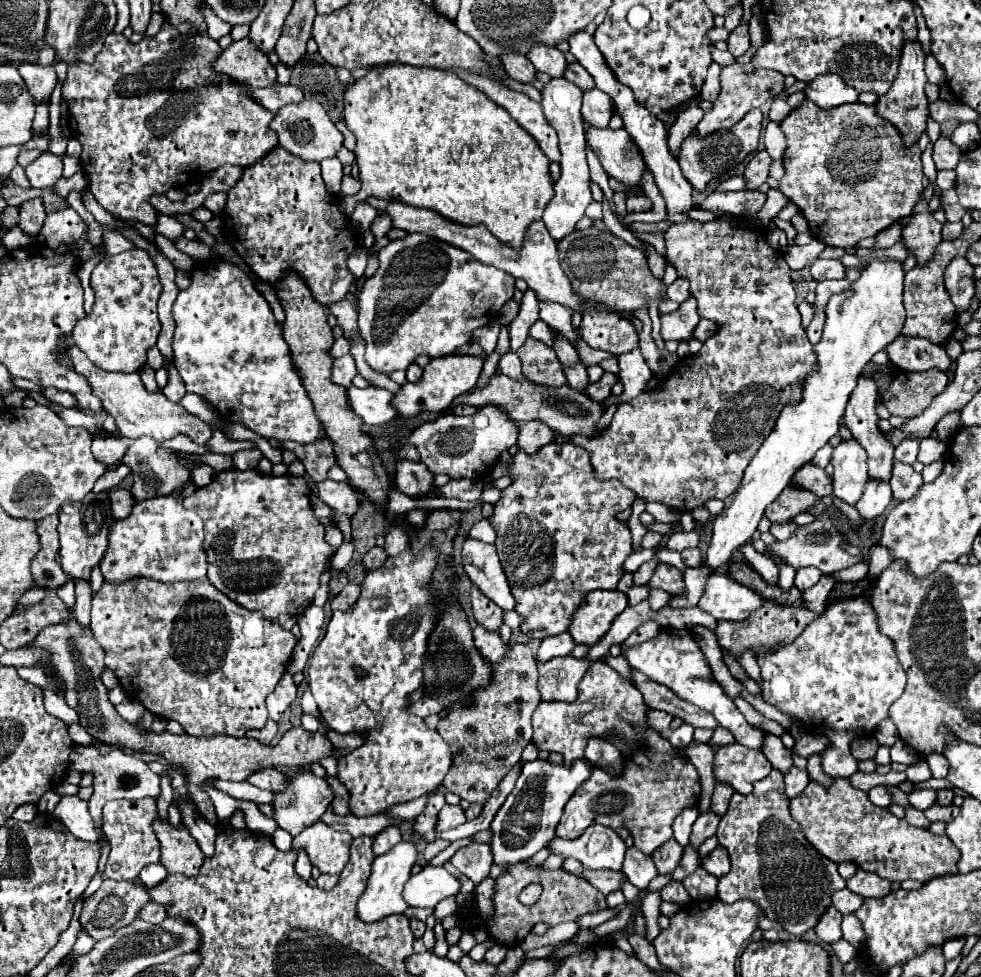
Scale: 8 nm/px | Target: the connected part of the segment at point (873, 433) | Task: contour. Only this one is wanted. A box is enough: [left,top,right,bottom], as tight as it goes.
[844,378,894,482]

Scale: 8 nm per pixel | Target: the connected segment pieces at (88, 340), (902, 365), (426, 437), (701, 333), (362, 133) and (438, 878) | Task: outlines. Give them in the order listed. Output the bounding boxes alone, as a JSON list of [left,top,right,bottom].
[[72,248,162,372],[884,336,952,372],[408,408,518,480],[694,318,720,342],[340,64,554,250],[402,864,460,908]]

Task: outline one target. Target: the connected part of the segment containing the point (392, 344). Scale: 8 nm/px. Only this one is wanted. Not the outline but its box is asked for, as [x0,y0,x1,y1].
[358,234,516,374]

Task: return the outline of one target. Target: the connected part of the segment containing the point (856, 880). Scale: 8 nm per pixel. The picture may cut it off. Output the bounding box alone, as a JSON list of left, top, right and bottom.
[846,868,890,898]

